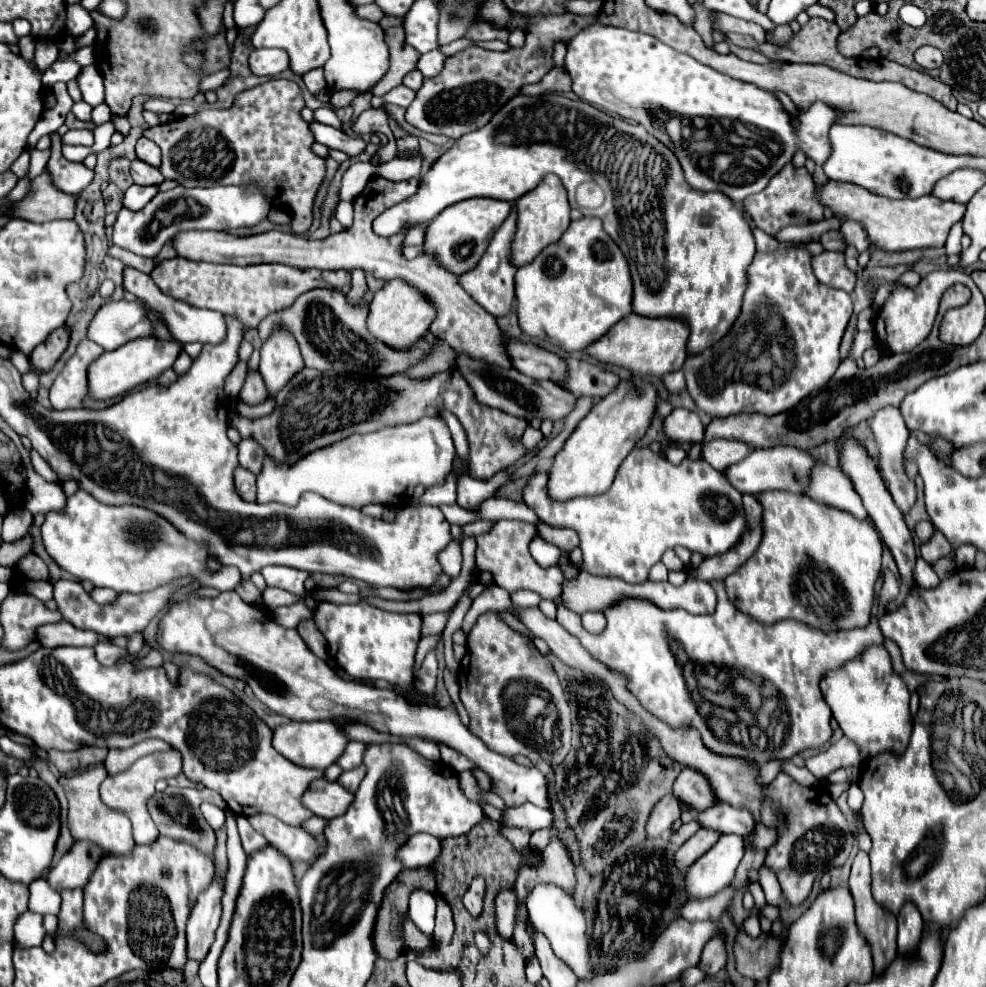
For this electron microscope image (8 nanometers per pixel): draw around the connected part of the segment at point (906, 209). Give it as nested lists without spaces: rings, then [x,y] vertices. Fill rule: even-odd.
[[[829,180],[819,188],[819,198],[823,206],[831,206],[835,214],[845,216],[847,220],[859,220],[875,246],[885,250],[915,250],[915,248],[931,248],[945,246],[947,234],[953,224],[957,224],[965,206],[959,202],[943,202],[935,196],[923,196],[917,200],[889,200],[883,196],[875,196],[869,190],[857,184],[845,184]]]

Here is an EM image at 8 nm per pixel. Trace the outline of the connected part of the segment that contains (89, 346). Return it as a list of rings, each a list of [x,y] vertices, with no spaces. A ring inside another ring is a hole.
[[[83,340],[75,352],[75,356],[65,364],[63,372],[55,378],[49,400],[53,410],[69,410],[83,408],[83,400],[89,394],[87,368],[103,354],[105,350],[91,340]]]

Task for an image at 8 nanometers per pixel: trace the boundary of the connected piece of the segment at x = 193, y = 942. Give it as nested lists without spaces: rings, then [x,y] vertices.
[[[215,872],[205,892],[197,896],[197,904],[187,922],[187,954],[189,958],[203,960],[215,940],[221,920],[221,896],[225,892],[225,874]]]

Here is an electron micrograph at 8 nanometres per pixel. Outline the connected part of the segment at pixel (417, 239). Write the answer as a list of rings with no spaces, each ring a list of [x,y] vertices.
[[[422,225],[412,226],[405,234],[403,248],[406,246],[421,245],[424,240],[425,227]]]

